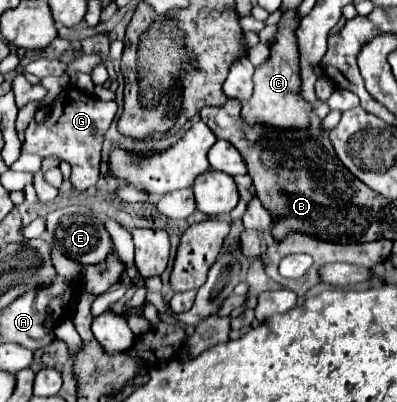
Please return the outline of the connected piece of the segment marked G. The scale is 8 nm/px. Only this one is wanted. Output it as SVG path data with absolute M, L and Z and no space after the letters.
M66 89L54 99L50 119L46 119L46 123L32 121L28 125L22 153L36 153L40 157L58 155L72 165L72 185L80 191L88 189L98 181L102 141L108 127L116 119L116 113L116 101L100 101L94 95L90 97L84 93L74 93L74 89Z

